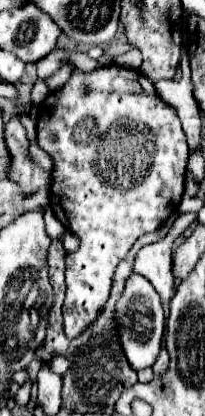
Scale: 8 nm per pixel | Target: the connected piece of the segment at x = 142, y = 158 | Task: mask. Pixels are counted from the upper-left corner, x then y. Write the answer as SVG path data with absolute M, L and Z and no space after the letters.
M115 64L99 66L93 70L93 76L83 76L79 68L73 66L67 84L51 92L39 106L37 142L55 162L51 208L57 208L53 210L55 216L81 240L79 250L67 254L65 258L67 292L63 302L63 318L65 334L75 338L103 310L109 298L113 272L129 254L135 240L147 232L155 232L173 212L177 212L183 196L189 148L177 112L171 104L163 102L153 82L149 82L149 78L139 70L129 70Z

